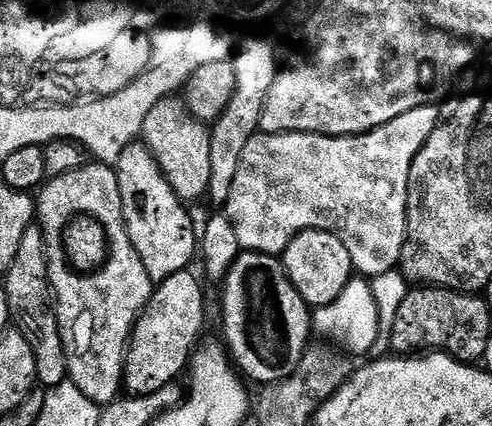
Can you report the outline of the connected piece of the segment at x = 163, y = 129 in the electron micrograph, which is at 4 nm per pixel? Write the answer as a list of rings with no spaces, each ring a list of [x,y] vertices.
[[[172,97],[155,103],[141,121],[139,138],[177,198],[197,198],[209,188],[209,139],[206,127]]]

